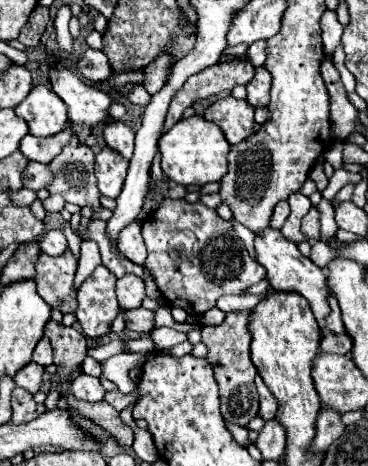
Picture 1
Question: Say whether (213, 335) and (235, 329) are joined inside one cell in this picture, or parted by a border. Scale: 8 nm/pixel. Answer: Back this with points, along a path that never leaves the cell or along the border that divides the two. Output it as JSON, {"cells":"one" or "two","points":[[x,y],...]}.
{"cells":"one","points":[[223,338]]}

